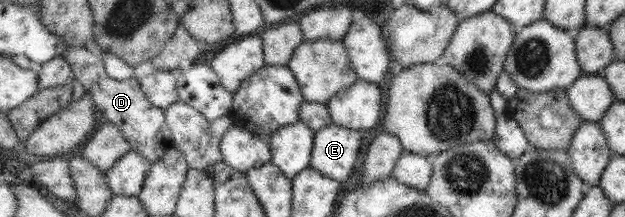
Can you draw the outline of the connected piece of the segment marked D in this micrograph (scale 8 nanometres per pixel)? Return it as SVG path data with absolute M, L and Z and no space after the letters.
M69 46L62 58L70 64L76 80L85 88L85 93L89 92L91 95L94 110L99 118L118 126L132 151L138 152L151 163L155 163L166 154L171 147L171 134L166 126L164 111L146 99L135 78L118 81L107 76L102 60L82 47Z

